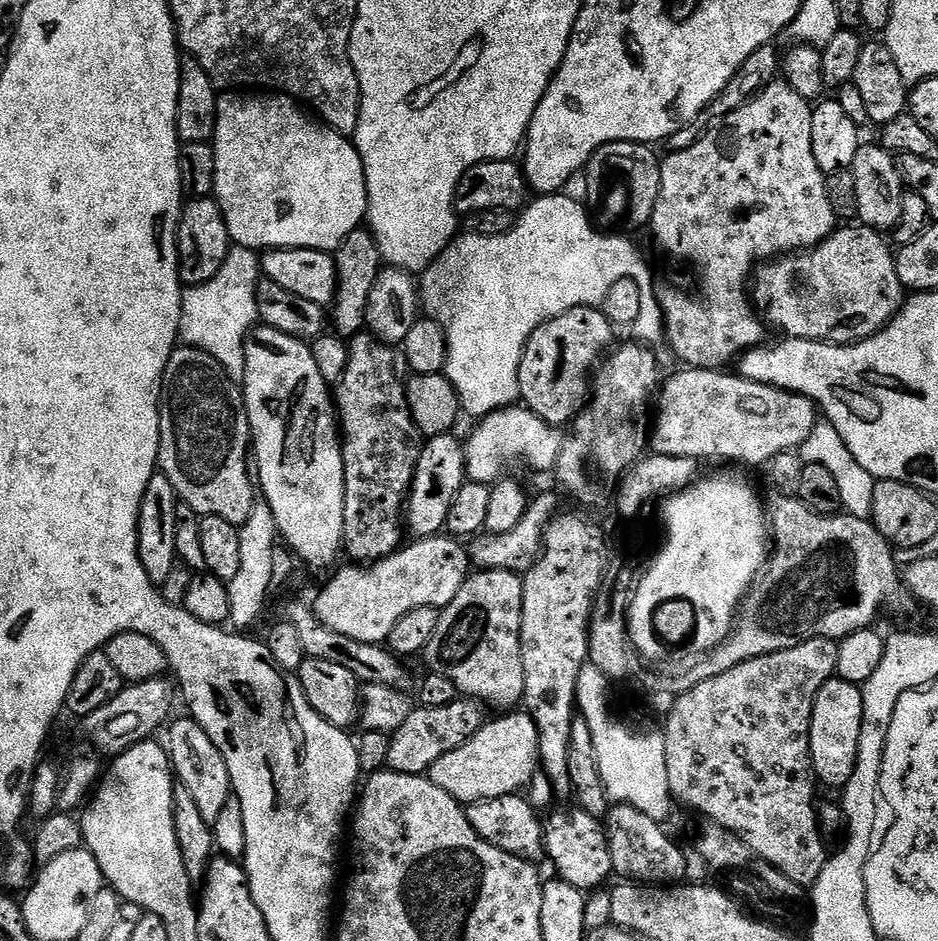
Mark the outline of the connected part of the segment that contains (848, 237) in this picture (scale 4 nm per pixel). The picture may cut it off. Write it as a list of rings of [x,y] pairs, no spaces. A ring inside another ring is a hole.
[[[840,226],[832,235],[826,237],[820,244],[814,245],[813,248],[806,248],[791,254],[775,257],[767,262],[761,263],[754,272],[754,283],[750,288],[750,296],[754,301],[754,308],[757,313],[769,325],[772,324],[780,332],[785,332],[785,337],[794,340],[817,340],[820,344],[856,344],[859,340],[870,338],[874,334],[878,334],[900,311],[905,299],[906,289],[903,282],[898,278],[898,270],[896,269],[896,257],[893,249],[888,249],[888,244],[881,233],[875,232],[873,228],[865,228],[863,226]]]

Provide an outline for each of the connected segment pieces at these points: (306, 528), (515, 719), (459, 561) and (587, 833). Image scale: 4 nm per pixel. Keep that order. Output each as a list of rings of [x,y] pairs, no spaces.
[[[257,326],[249,332],[244,349],[246,366],[242,391],[248,424],[252,428],[250,448],[258,473],[258,488],[274,514],[279,539],[312,568],[335,565],[336,555],[341,555],[344,543],[344,459],[333,393],[322,374],[318,374],[312,349],[303,340]]]
[[[513,710],[507,714],[489,719],[458,750],[442,754],[438,762],[426,773],[434,786],[442,786],[461,805],[477,804],[490,798],[515,796],[527,789],[540,768],[540,735],[534,722],[523,710]]]
[[[447,534],[425,536],[411,542],[412,545],[409,543],[403,550],[371,566],[337,567],[328,585],[314,599],[314,611],[322,626],[334,630],[334,634],[346,634],[346,638],[354,638],[354,642],[383,645],[390,630],[398,626],[398,618],[406,618],[410,610],[443,610],[454,594],[462,590],[470,575],[467,547]]]
[[[578,806],[573,812],[556,812],[547,817],[544,830],[544,854],[547,863],[556,867],[555,875],[570,882],[578,891],[589,894],[603,889],[608,879],[613,879],[612,859],[608,845],[608,833],[597,817],[586,814]]]

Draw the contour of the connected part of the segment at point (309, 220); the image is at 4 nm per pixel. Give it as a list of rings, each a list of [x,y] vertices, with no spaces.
[[[228,90],[216,101],[216,191],[214,198],[220,204],[222,214],[226,218],[228,232],[232,236],[233,245],[253,250],[269,248],[317,248],[323,252],[332,252],[354,229],[365,223],[368,214],[368,187],[364,177],[364,163],[358,154],[355,143],[349,137],[336,132],[319,119],[313,118],[292,97],[283,94],[237,94]]]

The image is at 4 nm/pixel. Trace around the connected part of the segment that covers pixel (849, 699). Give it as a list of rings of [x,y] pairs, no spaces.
[[[833,678],[822,686],[822,690],[818,690],[810,722],[810,754],[815,779],[823,787],[825,784],[828,788],[840,790],[850,782],[858,762],[863,717],[864,694],[861,685]]]

